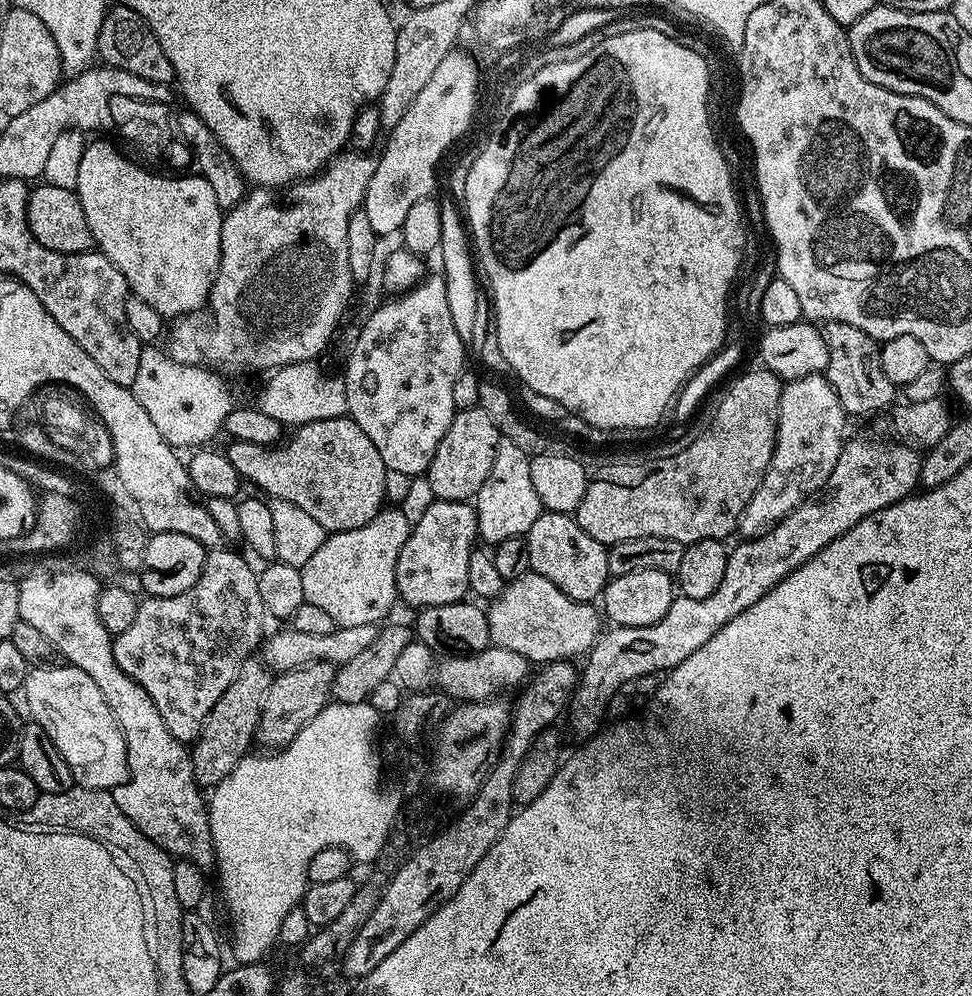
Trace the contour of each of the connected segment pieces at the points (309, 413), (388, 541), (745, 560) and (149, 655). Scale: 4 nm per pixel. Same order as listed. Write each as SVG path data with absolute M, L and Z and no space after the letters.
M307 360L275 369L267 377L268 385L261 390L260 397L254 400L255 407L260 408L262 414L270 414L270 418L282 426L299 426L306 422L322 422L322 418L348 415L343 379L339 375L327 376L318 365L316 360Z
M384 506L378 515L374 518L370 518L370 522L366 522L366 526L358 526L354 530L342 530L341 532L334 532L325 535L322 546L318 546L318 550L310 558L310 562L306 562L306 566L300 569L302 574L302 594L305 601L314 606L319 606L325 614L330 614L330 618L334 618L334 622L342 628L346 626L370 626L371 624L379 625L381 622L389 619L388 611L391 610L395 604L398 604L398 597L396 595L396 562L398 560L398 554L402 550L402 546L406 542L406 538L412 533L413 521L408 520L408 516L404 513L405 509L400 506Z
M845 439L842 454L838 454L838 462L834 462L834 470L830 478L826 478L819 492L806 497L799 506L790 510L790 514L786 514L786 518L779 520L768 531L760 536L741 539L739 541L741 544L729 551L726 574L722 578L722 583L718 585L718 590L714 590L710 598L699 600L677 594L670 602L670 610L666 610L666 614L662 614L662 618L654 622L654 626L633 628L612 626L609 627L609 632L608 629L601 631L596 645L586 654L586 659L583 661L584 668L582 664L578 672L576 691L572 693L566 705L566 721L568 720L569 726L572 727L573 734L584 736L580 738L595 736L605 723L604 716L609 715L610 698L623 689L620 688L623 684L625 687L642 674L666 674L674 666L686 662L686 658L690 658L694 650L706 646L706 642L710 642L710 638L714 638L714 634L718 634L718 630L722 630L722 626L726 626L730 618L736 618L738 614L742 614L742 610L754 606L754 602L765 596L779 580L789 576L795 568L802 566L810 558L814 558L814 554L830 546L830 542L849 532L859 520L913 495L920 484L921 453L915 447L905 446L900 442L891 443L876 445L868 440Z
M235 547L207 549L202 574L198 582L190 586L190 590L173 596L148 596L141 599L134 623L112 641L114 662L118 662L120 669L131 680L138 682L146 694L150 694L150 702L158 706L158 714L162 714L166 730L170 730L174 738L185 742L195 741L200 735L210 710L214 710L214 702L226 694L226 686L234 682L238 670L255 653L252 651L261 647L266 636L266 611L262 597L258 594L257 569L248 565L247 555L239 556L232 548Z

